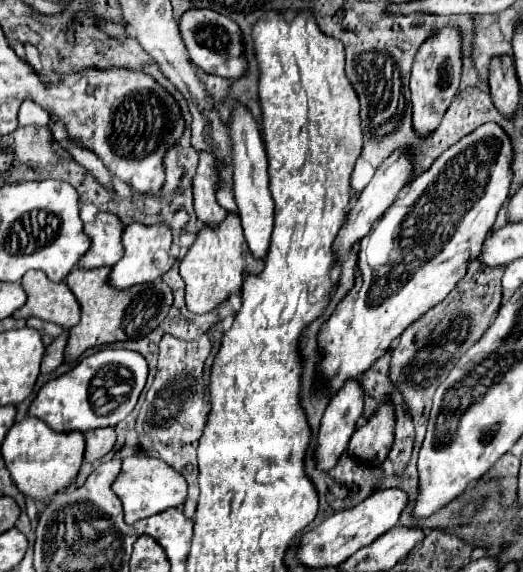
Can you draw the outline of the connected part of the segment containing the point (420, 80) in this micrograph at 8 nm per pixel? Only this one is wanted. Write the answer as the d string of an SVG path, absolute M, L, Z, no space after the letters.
M443 27L417 49L413 69L411 69L411 101L413 101L413 127L425 137L439 123L443 113L447 111L451 99L455 97L461 83L461 67L463 67L463 37L457 27Z

